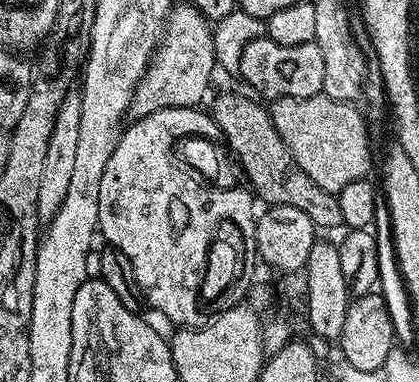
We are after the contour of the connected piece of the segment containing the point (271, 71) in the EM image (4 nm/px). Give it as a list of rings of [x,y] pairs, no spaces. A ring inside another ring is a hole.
[[[267,37],[256,38],[243,51],[240,57],[238,75],[250,87],[255,87],[261,98],[273,101],[282,97],[310,98],[321,95],[324,85],[323,54],[318,44],[280,45]]]

